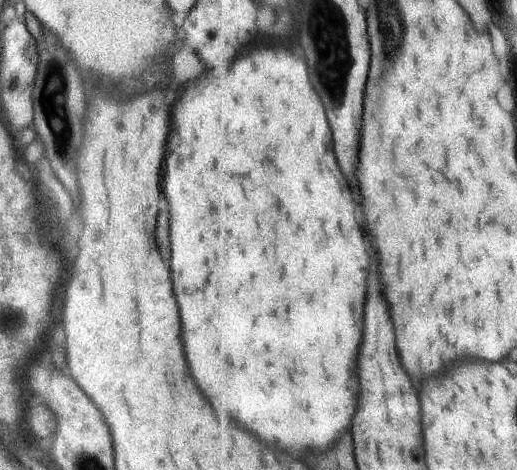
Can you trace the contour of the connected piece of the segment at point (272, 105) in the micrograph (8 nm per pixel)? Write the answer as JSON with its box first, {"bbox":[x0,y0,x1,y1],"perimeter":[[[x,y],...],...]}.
{"bbox":[163,47,371,451],"perimeter":[[[255,47],[251,53],[241,55],[233,67],[215,71],[209,69],[207,73],[203,73],[195,83],[191,83],[187,87],[187,91],[181,95],[181,99],[173,105],[173,113],[171,113],[171,127],[177,131],[179,135],[179,145],[175,149],[175,163],[169,163],[169,175],[171,177],[163,177],[163,193],[169,201],[169,211],[171,211],[171,275],[173,275],[173,285],[175,285],[175,295],[177,295],[177,303],[179,303],[179,315],[181,315],[181,329],[183,329],[183,345],[185,345],[185,357],[191,369],[191,375],[195,377],[195,383],[199,385],[199,389],[205,393],[205,397],[209,399],[209,403],[213,405],[213,409],[219,409],[221,413],[227,413],[227,409],[231,409],[231,415],[235,415],[235,419],[239,419],[241,425],[247,425],[247,429],[255,431],[257,435],[261,435],[263,439],[267,439],[269,443],[277,443],[279,447],[285,449],[309,449],[309,447],[319,447],[329,451],[345,433],[354,433],[355,415],[359,413],[359,393],[361,393],[361,385],[359,385],[359,349],[363,343],[363,319],[365,319],[365,303],[367,303],[367,277],[369,277],[369,267],[371,267],[371,255],[367,249],[367,241],[365,241],[365,233],[361,229],[361,223],[357,221],[357,201],[355,195],[351,193],[351,187],[337,163],[335,157],[335,139],[333,139],[333,129],[331,123],[327,119],[327,111],[325,105],[319,97],[319,93],[315,91],[313,83],[311,83],[311,75],[307,69],[307,63],[303,61],[303,57],[299,55],[285,55],[285,51],[281,47]]]}

